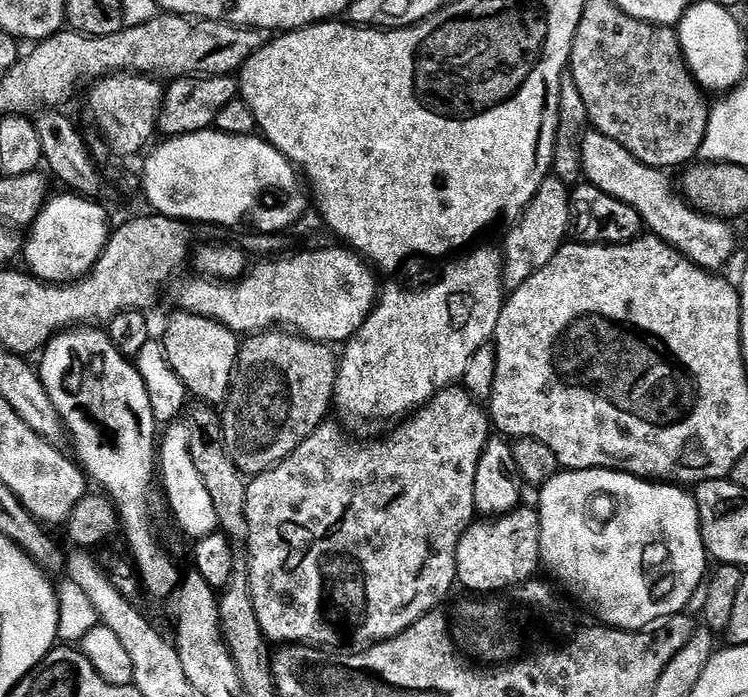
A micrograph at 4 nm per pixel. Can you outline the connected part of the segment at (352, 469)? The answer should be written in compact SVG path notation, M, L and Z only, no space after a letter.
M453 386L451 388L443 388L440 393L434 397L428 405L425 405L420 411L411 417L400 429L396 436L392 436L389 440L384 440L381 444L364 444L359 448L356 444L347 444L344 441L344 436L340 433L340 428L336 424L331 422L325 422L316 429L314 434L310 434L310 438L306 438L306 442L302 442L302 446L298 446L298 450L294 450L292 453L283 460L280 464L275 464L274 467L269 468L267 472L261 472L253 475L251 479L247 481L248 486L248 498L246 502L246 514L249 516L250 535L246 543L247 550L252 551L252 560L247 563L247 571L251 578L254 610L257 611L258 622L260 622L261 630L264 632L265 637L271 643L276 642L284 643L284 646L298 646L301 644L307 644L310 646L317 646L328 650L341 650L350 651L351 653L367 652L375 644L380 644L383 640L393 640L398 634L402 634L410 626L414 626L416 622L421 620L422 617L433 610L441 607L440 600L444 600L448 596L448 591L451 590L452 584L457 583L456 579L456 551L458 550L458 542L462 538L462 534L474 521L477 519L478 513L475 506L475 474L478 470L479 458L483 453L490 437L490 416L487 411L484 412L481 405L474 399L463 386Z

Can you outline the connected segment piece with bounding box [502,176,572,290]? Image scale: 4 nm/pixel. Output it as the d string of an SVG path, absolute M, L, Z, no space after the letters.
M549 176L544 180L539 188L538 194L529 204L529 207L521 217L520 225L508 236L508 241L502 247L504 257L504 286L505 289L515 290L521 288L535 272L542 270L554 258L554 254L559 248L564 247L569 239L571 231L572 209L571 209L571 189L558 177Z

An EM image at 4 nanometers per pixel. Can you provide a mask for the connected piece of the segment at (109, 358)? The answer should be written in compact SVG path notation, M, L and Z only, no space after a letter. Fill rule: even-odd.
M92 326L61 332L43 349L43 356L44 361L40 366L38 364L41 381L57 408L67 435L72 435L76 440L88 440L87 475L101 484L100 488L115 504L123 535L128 535L128 544L132 547L131 559L142 577L143 587L148 587L160 596L171 597L181 583L182 572L172 565L171 558L164 553L164 548L156 537L156 528L152 525L152 495L158 492L157 485L156 488L152 485L158 480L158 423L154 410L151 409L146 382L141 378L137 365L119 352L107 331L97 330Z

